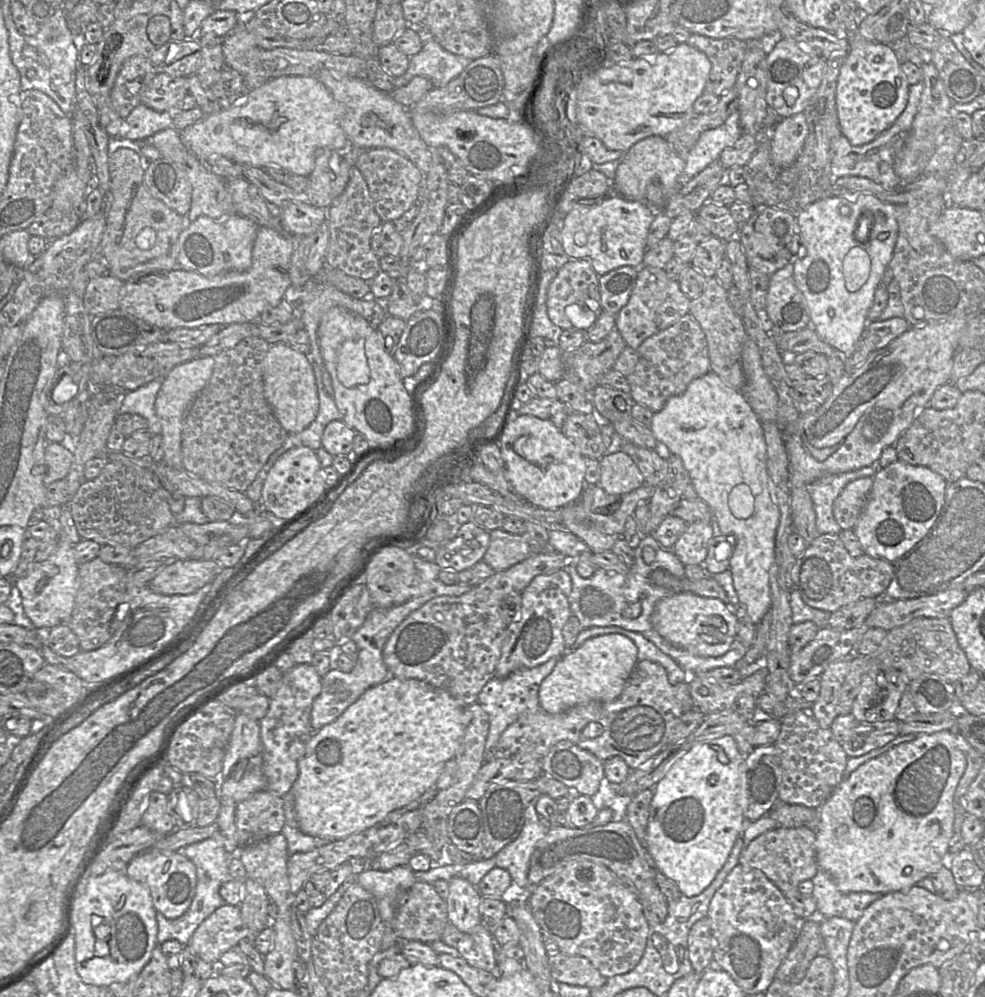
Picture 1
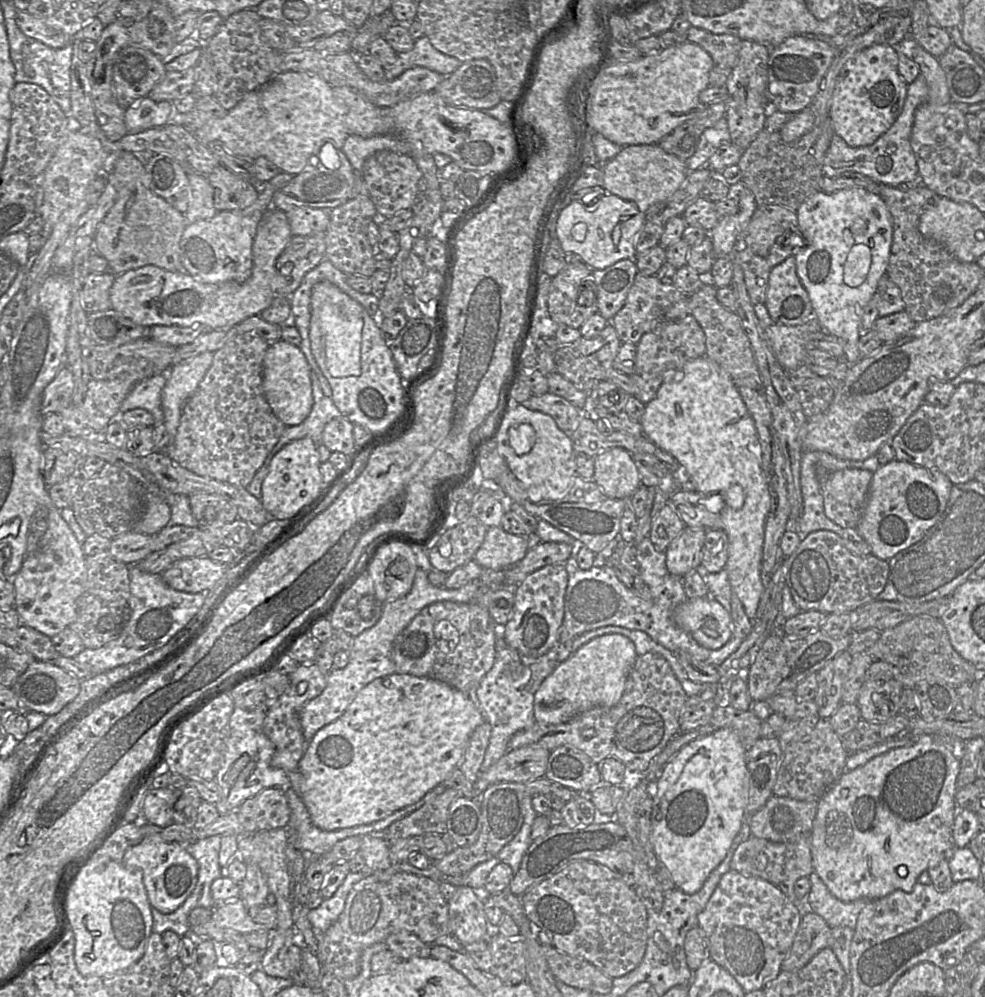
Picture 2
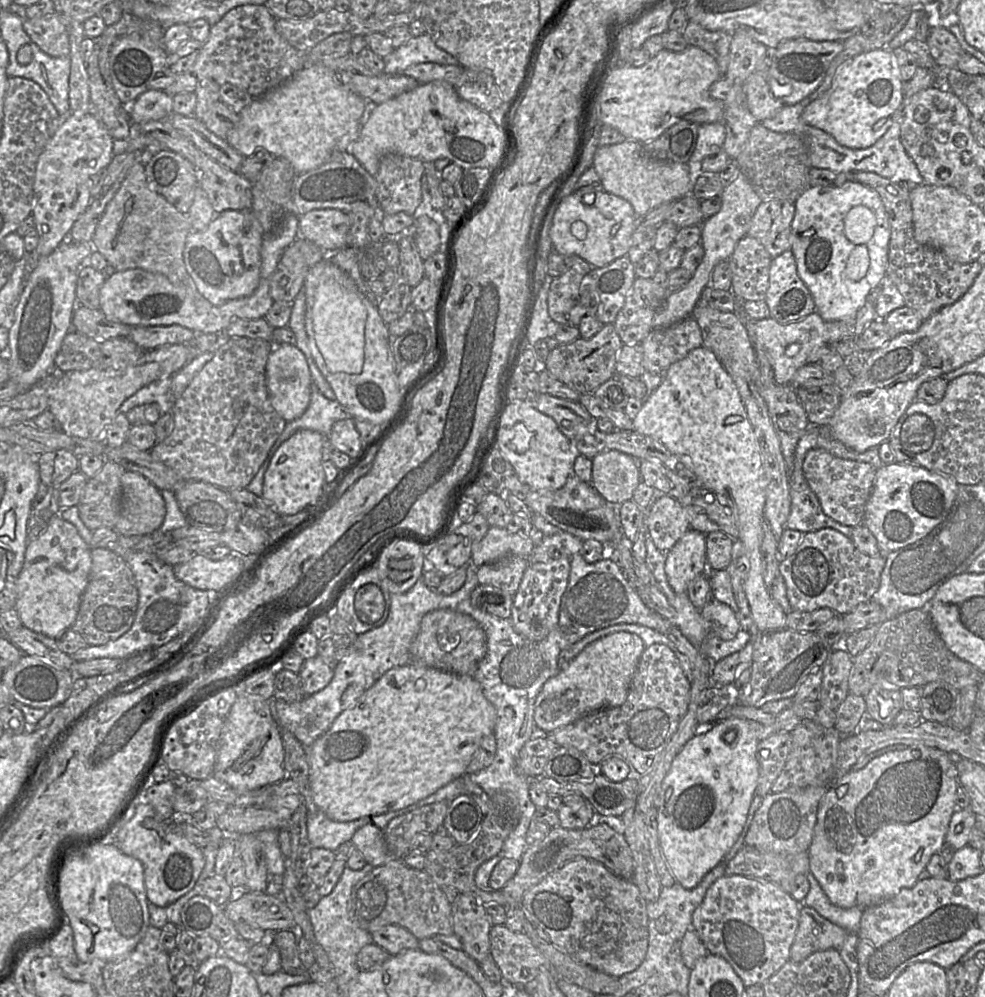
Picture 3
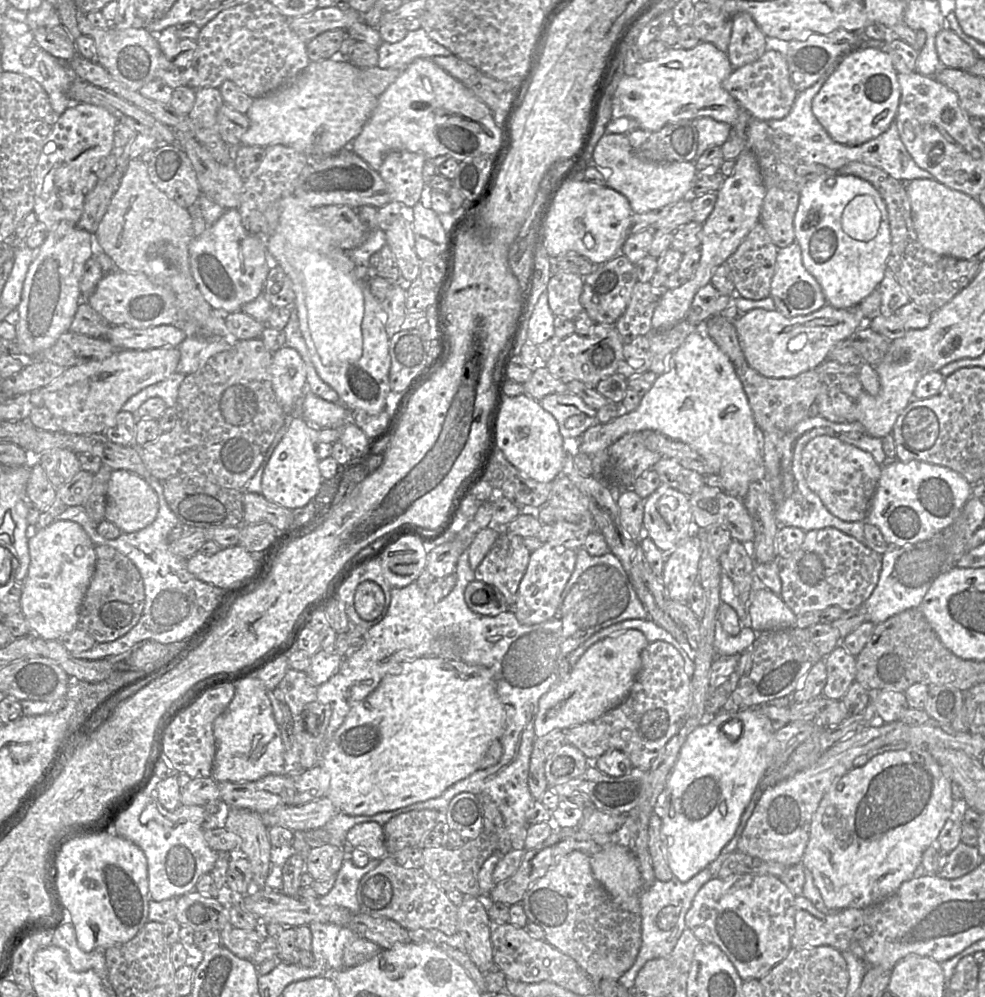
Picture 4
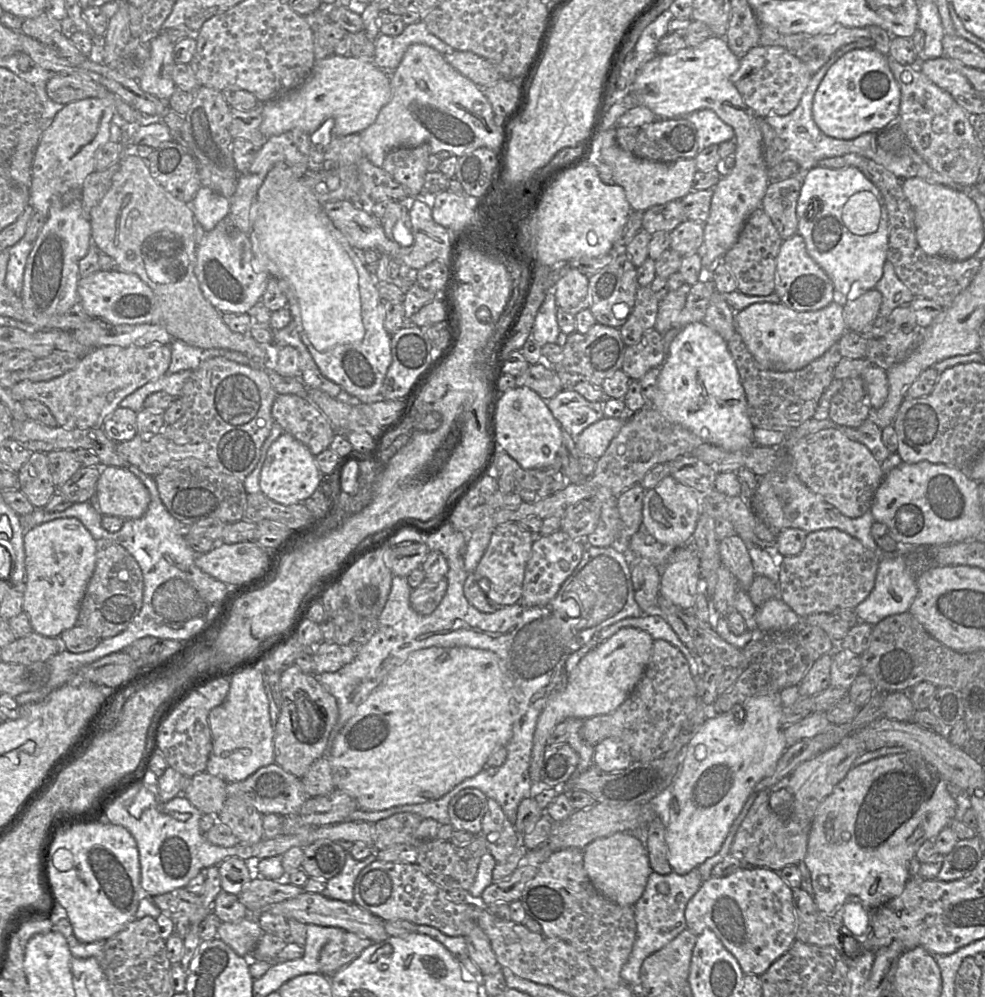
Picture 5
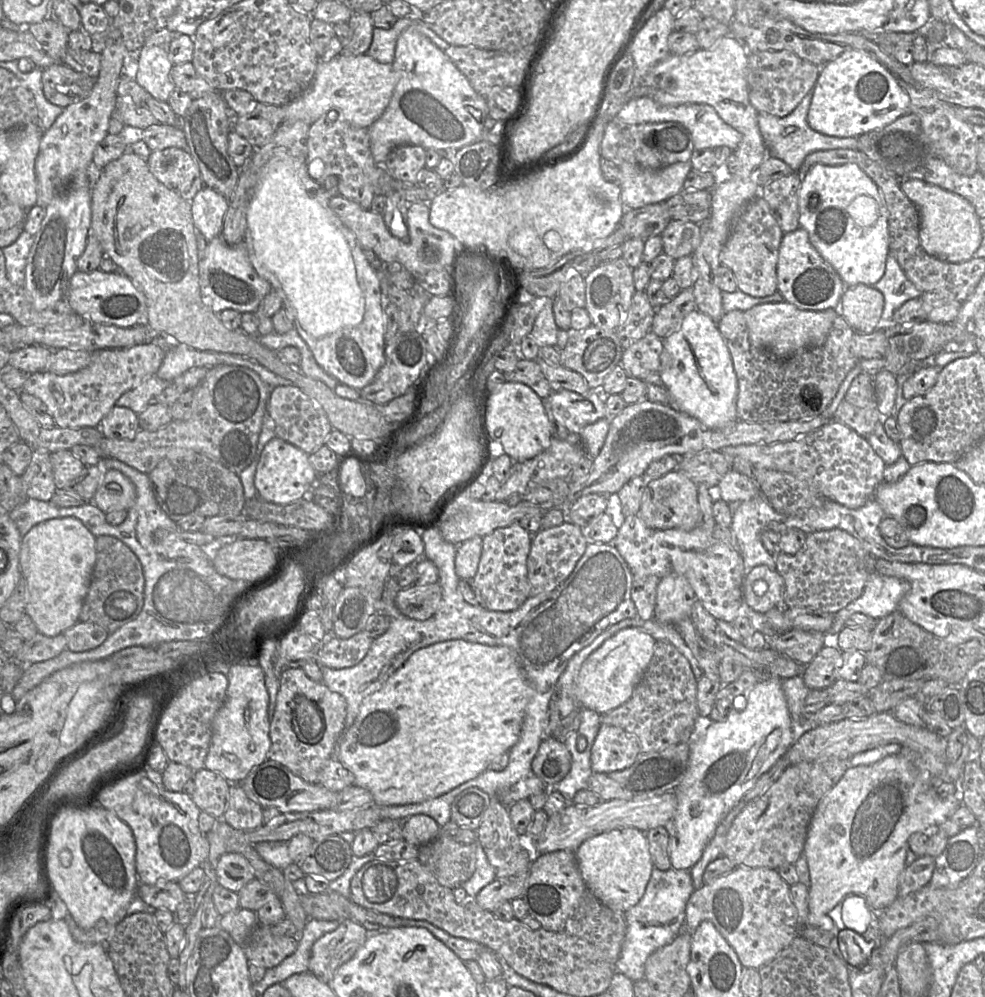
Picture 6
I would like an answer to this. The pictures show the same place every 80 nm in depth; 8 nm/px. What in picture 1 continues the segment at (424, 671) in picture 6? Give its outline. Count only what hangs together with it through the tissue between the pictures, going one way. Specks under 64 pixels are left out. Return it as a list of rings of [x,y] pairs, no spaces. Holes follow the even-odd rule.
[[[389,676],[382,683],[367,689],[338,719],[324,726],[319,731],[314,731],[307,743],[305,755],[298,762],[298,778],[292,787],[300,830],[307,835],[323,839],[328,843],[342,840],[374,826],[384,820],[390,812],[418,799],[422,794],[435,787],[446,762],[454,758],[471,720],[472,713],[468,706],[459,703],[449,692],[433,687],[418,679]]]

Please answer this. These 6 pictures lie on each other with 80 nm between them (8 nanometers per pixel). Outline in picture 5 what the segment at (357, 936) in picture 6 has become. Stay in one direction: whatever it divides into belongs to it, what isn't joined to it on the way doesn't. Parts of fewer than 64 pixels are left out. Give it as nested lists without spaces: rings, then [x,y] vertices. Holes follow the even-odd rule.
[[[346,931],[340,940],[328,942],[320,952],[320,973],[331,977],[355,961],[374,942]]]

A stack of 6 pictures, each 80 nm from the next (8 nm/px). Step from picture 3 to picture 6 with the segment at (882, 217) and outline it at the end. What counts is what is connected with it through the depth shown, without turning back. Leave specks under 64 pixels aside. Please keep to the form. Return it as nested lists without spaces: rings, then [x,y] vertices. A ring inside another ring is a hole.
[[[818,163],[813,165],[805,175],[802,175],[799,195],[799,226],[808,232],[811,244],[824,260],[835,269],[846,287],[857,284],[872,287],[883,277],[890,251],[888,210],[879,187],[857,164],[830,166]],[[860,195],[870,196],[878,204],[879,217],[872,226],[859,226],[849,215],[848,206]]]

